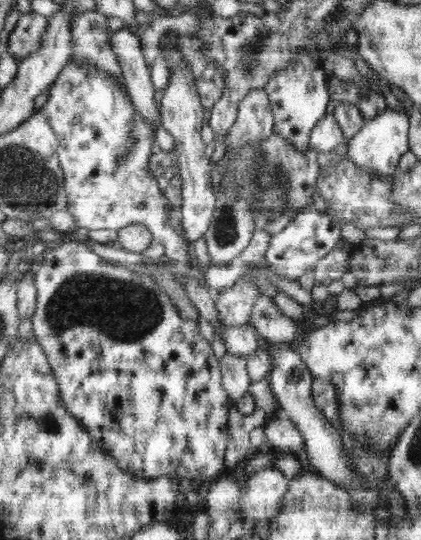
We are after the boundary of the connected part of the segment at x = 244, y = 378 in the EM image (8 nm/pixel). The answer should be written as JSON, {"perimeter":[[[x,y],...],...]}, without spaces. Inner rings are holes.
{"perimeter":[[[227,350],[219,359],[222,383],[232,404],[240,402],[244,393],[253,387],[253,382],[247,373],[246,358],[244,355],[232,355]]]}

